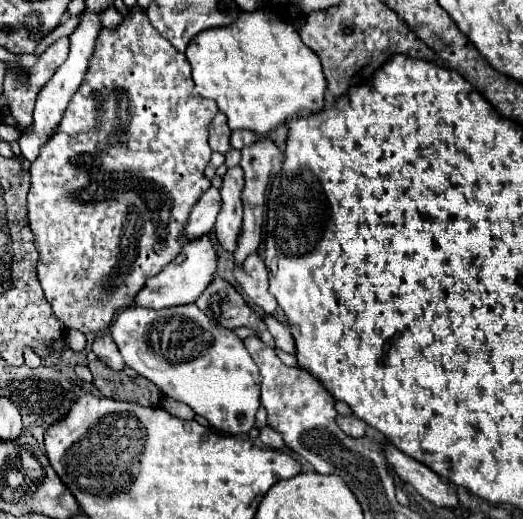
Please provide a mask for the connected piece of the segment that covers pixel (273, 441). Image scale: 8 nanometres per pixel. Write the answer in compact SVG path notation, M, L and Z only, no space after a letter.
M272 427L260 429L260 441L272 449L284 449L284 441L280 439L280 433L276 433Z

